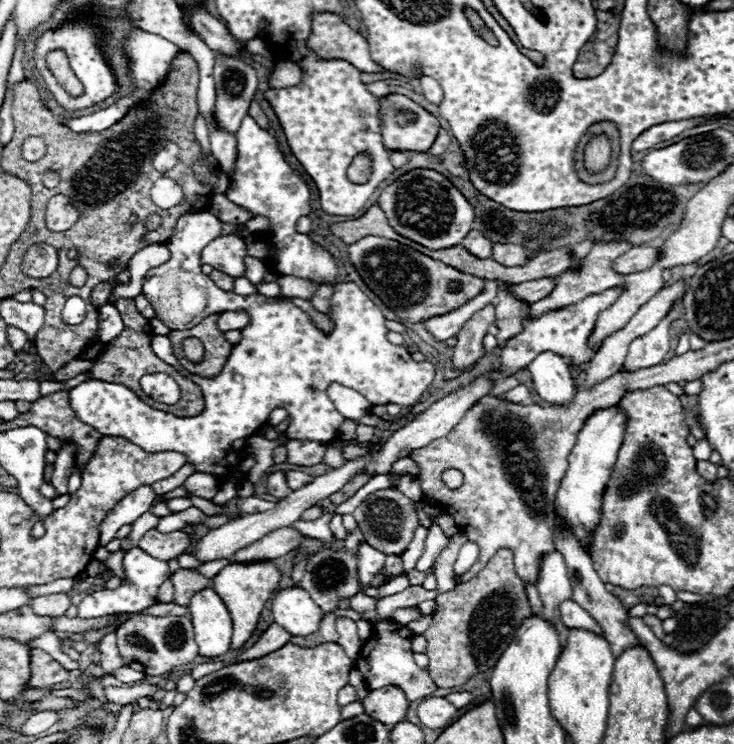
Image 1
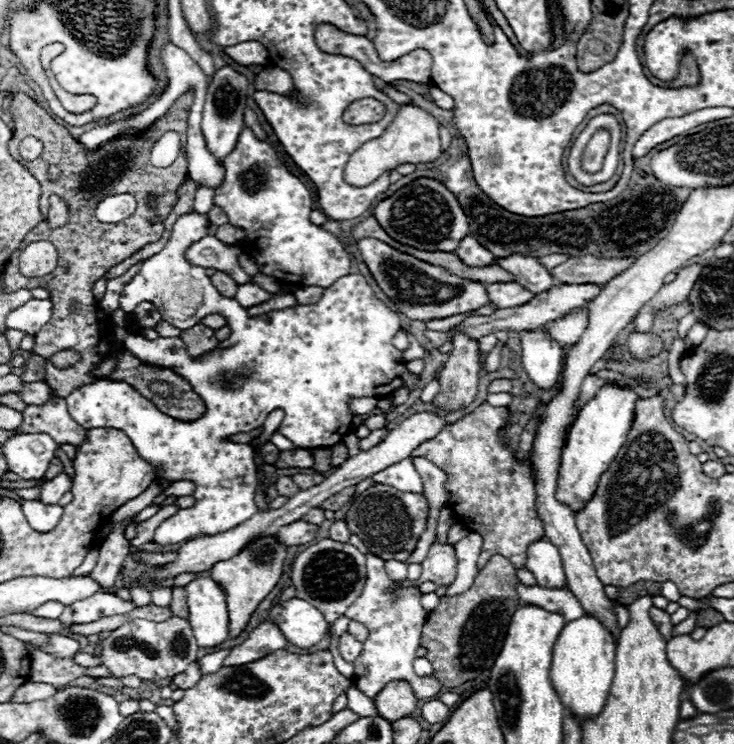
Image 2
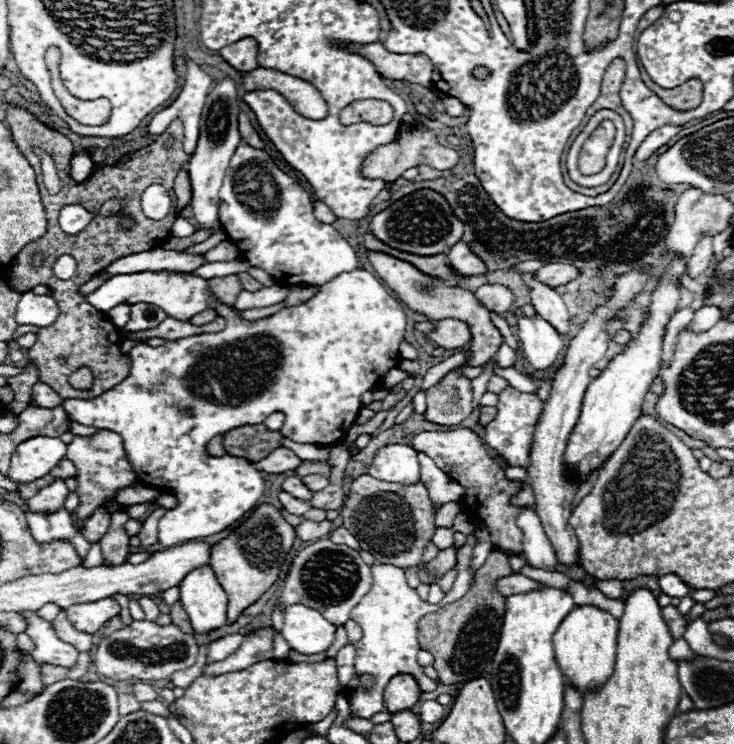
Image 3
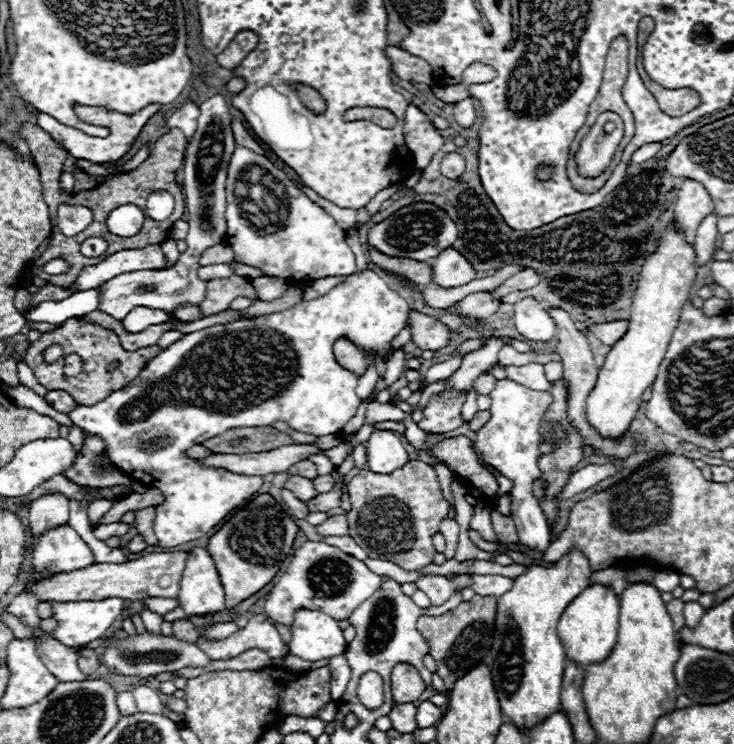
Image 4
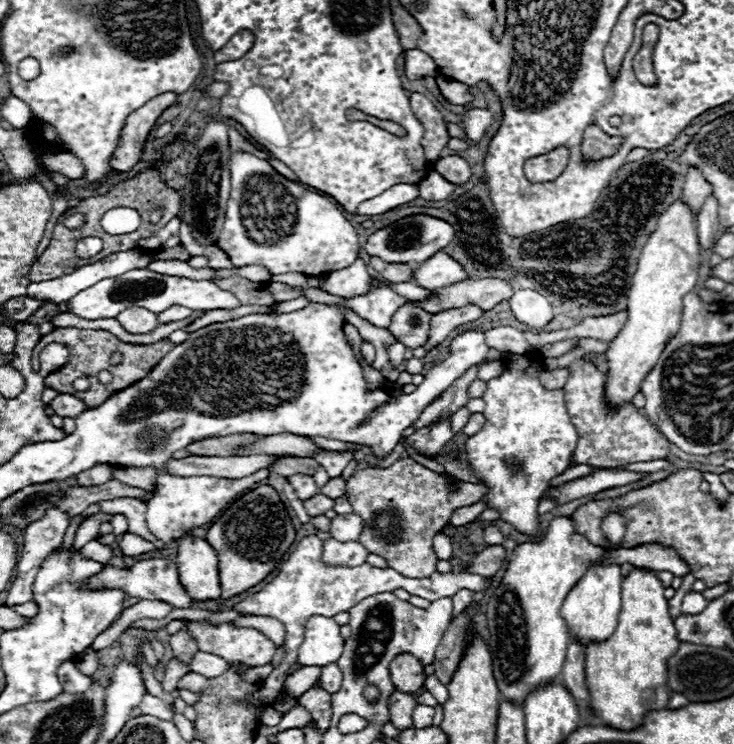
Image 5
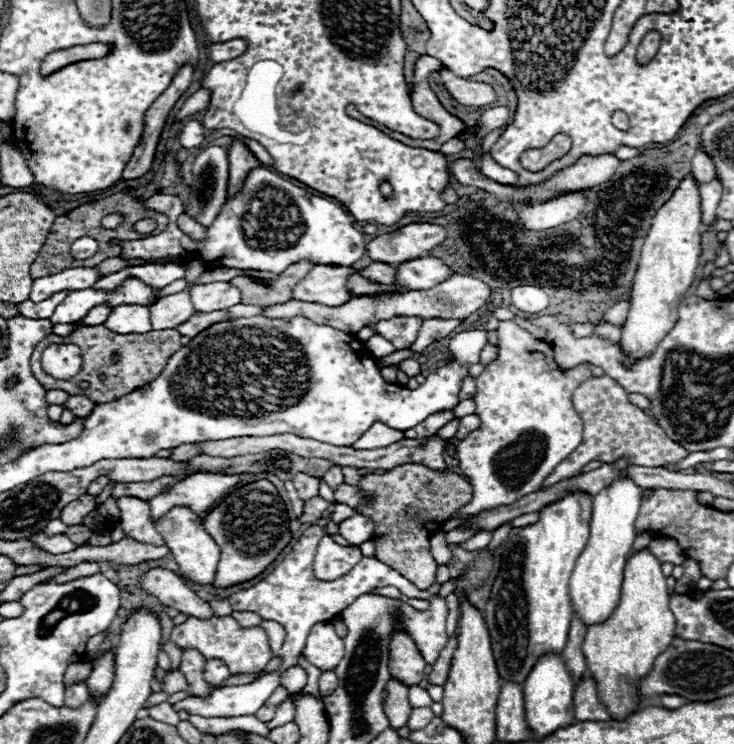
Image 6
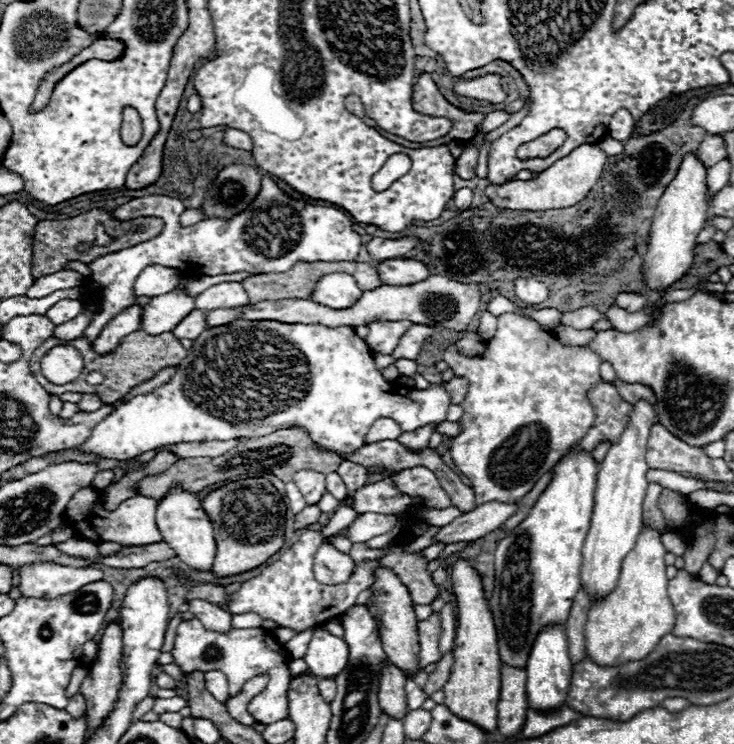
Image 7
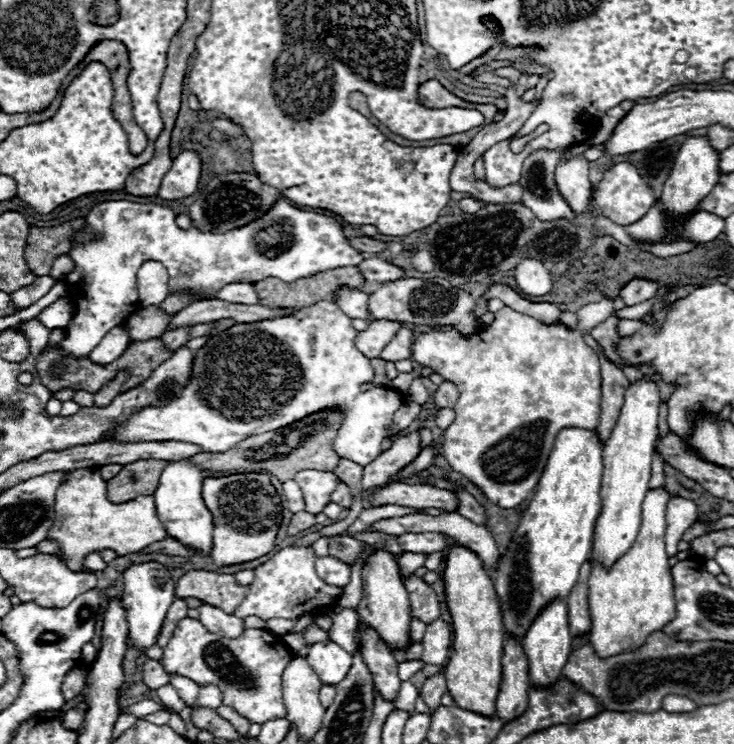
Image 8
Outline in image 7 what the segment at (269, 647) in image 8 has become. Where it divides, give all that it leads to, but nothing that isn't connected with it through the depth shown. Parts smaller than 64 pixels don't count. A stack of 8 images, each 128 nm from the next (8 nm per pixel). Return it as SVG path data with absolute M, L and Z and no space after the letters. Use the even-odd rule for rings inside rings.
M184 620L178 626L176 640L174 640L174 650L170 652L174 656L174 664L180 666L184 674L190 672L210 672L210 670L220 670L228 678L228 692L230 696L240 694L242 686L260 674L268 676L268 684L262 694L254 696L248 704L248 712L254 716L256 722L270 724L280 718L288 716L288 684L290 684L290 656L284 650L282 644L274 640L274 636L268 630L262 628L232 628L228 634L220 632L208 632L200 620Z

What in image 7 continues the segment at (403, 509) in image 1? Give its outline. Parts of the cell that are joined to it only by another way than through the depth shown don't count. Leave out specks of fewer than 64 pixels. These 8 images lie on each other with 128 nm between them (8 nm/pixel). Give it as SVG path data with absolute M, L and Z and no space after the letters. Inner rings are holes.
M414 466L414 468L394 472L392 480L400 488L400 492L410 494L410 496L424 496L428 500L426 506L430 506L430 508L452 506L448 494L442 490L434 472L424 466ZM396 542L384 550L388 554L380 560L380 564L392 568L400 580L410 590L414 604L432 604L438 596L438 586L432 582L432 576L426 572L426 560L418 554L406 554L404 544Z

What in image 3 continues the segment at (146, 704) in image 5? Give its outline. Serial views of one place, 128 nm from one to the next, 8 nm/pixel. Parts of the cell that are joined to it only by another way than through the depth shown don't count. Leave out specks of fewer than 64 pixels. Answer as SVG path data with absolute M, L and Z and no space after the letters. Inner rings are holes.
M136 682L134 684L134 692L138 702L150 702L150 700L158 700L160 696L154 692L154 688L150 684L144 684L144 682Z

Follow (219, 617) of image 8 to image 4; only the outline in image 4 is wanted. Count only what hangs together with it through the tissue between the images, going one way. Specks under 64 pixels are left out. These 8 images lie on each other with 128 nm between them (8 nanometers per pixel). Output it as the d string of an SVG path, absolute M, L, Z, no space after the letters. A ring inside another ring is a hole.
M154 552L138 560L124 564L92 564L82 570L62 572L44 580L34 580L32 590L38 600L58 600L58 602L78 602L78 600L102 600L102 598L124 598L124 600L144 600L144 598L174 598L178 600L180 578L186 564L186 552Z

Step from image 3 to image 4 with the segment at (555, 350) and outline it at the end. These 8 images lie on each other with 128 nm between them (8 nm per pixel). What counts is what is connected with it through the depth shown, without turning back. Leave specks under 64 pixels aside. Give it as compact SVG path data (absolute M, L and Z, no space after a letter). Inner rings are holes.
M524 298L514 304L516 330L528 340L550 340L556 332L556 324L544 310L544 306L534 298Z

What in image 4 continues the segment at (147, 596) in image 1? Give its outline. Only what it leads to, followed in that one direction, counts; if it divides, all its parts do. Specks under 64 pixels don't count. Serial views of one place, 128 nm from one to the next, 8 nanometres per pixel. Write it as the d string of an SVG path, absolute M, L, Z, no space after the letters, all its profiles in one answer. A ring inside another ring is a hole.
M118 597L104 600L94 600L94 602L50 602L52 606L52 618L58 622L58 628L50 632L52 638L62 642L64 646L70 648L82 648L88 642L102 638L106 630L112 626L112 622L118 618L118 614L124 608L124 600Z

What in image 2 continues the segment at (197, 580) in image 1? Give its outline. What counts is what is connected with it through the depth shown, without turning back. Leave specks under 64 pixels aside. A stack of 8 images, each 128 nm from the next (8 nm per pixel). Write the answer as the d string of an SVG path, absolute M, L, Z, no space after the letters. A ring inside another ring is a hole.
M174 588L170 610L172 610L172 616L184 618L184 620L188 618L188 606L186 606L186 592L184 592L184 588Z

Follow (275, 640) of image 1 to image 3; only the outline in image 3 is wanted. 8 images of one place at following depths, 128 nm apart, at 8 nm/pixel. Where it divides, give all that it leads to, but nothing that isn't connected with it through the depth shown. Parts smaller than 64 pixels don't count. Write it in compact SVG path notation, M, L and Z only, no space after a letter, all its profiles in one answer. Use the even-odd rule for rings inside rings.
M264 628L264 630L248 636L248 640L244 640L244 644L232 656L228 656L228 660L222 660L216 664L206 664L202 674L218 676L218 674L234 672L234 670L244 670L254 662L262 662L262 660L270 660L270 658L272 658L272 630Z

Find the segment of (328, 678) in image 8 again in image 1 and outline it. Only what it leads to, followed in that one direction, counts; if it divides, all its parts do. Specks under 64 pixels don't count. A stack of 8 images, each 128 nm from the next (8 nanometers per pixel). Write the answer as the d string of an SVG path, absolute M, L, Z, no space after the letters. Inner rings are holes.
M298 586L284 588L274 596L272 616L274 622L292 636L310 636L318 632L324 618L322 610Z

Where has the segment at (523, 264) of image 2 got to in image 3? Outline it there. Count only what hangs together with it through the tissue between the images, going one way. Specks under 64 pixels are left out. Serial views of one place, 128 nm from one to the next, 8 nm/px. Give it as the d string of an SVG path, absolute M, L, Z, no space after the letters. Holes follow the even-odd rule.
M524 274L522 280L530 288L530 296L536 312L544 316L544 320L548 320L560 334L570 336L570 316L562 298L550 286L534 282L532 274Z

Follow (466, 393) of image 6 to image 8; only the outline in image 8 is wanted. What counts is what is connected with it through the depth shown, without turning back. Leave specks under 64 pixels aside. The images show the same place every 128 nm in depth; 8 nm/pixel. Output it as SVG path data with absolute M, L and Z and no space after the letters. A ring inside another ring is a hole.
M442 382L434 394L434 404L436 408L454 408L458 400L458 390L450 382Z

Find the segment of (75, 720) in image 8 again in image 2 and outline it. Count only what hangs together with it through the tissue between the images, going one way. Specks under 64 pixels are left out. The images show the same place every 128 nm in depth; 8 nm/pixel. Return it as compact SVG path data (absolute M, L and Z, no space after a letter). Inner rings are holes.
M52 632L48 634L48 642L42 646L42 652L48 652L56 658L74 658L76 652L80 652L80 642L70 636Z

